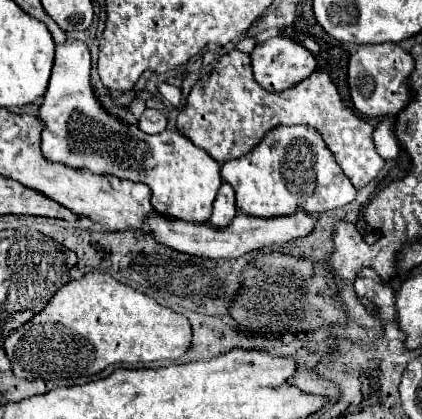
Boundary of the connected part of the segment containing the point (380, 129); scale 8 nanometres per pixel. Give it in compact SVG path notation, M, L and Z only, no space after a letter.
M385 120L381 122L377 128L375 128L375 134L373 134L373 140L375 140L375 148L379 152L381 158L389 160L389 158L397 158L399 154L399 144L393 136L393 120Z

